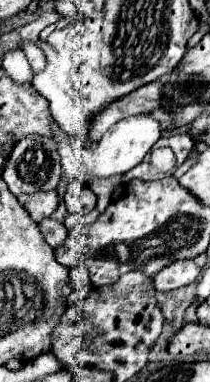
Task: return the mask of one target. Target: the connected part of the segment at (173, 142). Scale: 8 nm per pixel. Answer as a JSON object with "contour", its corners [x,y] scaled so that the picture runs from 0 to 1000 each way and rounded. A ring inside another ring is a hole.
{"contour":[[[848,348],[829,359],[781,359],[781,380],[762,364],[733,385],[810,385],[838,401],[838,432],[867,432],[876,416],[895,411],[905,390],[924,385],[924,364],[905,359],[905,348]]]}

